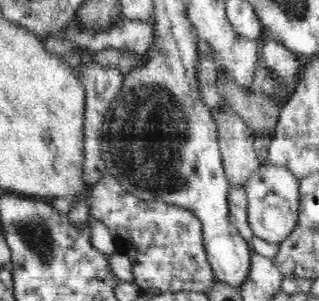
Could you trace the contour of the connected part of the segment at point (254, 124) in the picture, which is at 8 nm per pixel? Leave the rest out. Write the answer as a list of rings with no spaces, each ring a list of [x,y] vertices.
[[[218,71],[217,91],[222,101],[229,104],[231,110],[235,111],[241,120],[248,125],[249,129],[258,132],[269,131],[273,134],[279,119],[279,107],[273,99],[261,95],[249,95],[249,90],[244,91],[237,87],[232,79],[224,71]]]

